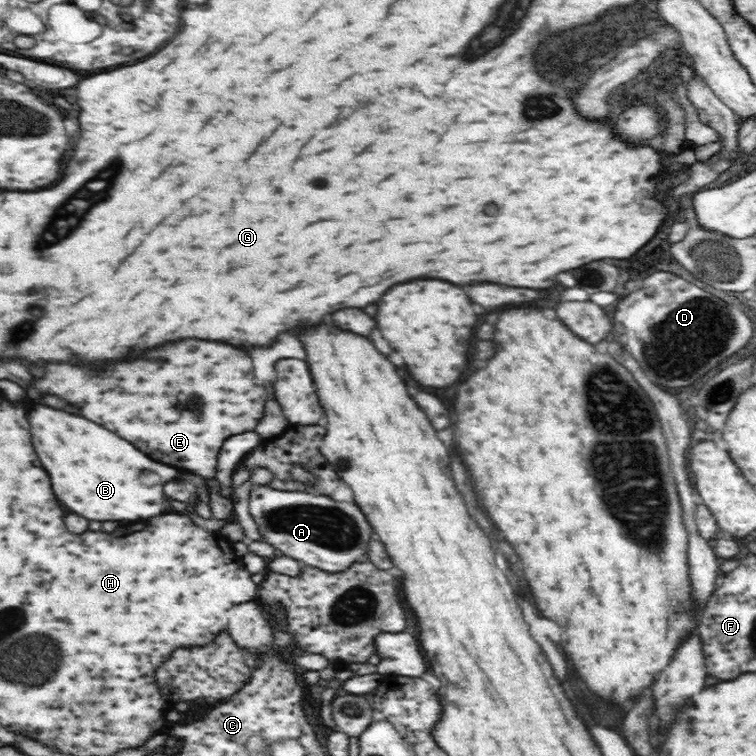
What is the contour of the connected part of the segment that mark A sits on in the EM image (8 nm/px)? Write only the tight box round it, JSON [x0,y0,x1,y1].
[249,485,372,573]

